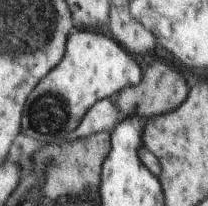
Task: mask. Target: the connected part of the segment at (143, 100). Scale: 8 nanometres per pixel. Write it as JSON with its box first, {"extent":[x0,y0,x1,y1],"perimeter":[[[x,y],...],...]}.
{"extent":[114,61,186,121],"perimeter":[[[151,61],[143,75],[143,81],[135,86],[126,86],[114,96],[115,106],[118,108],[120,115],[138,116],[143,121],[152,117],[158,117],[160,113],[172,111],[176,105],[180,105],[186,97],[186,83],[184,79],[180,79],[180,75],[176,75],[176,71],[172,71],[170,65],[166,65],[164,61]]]}

